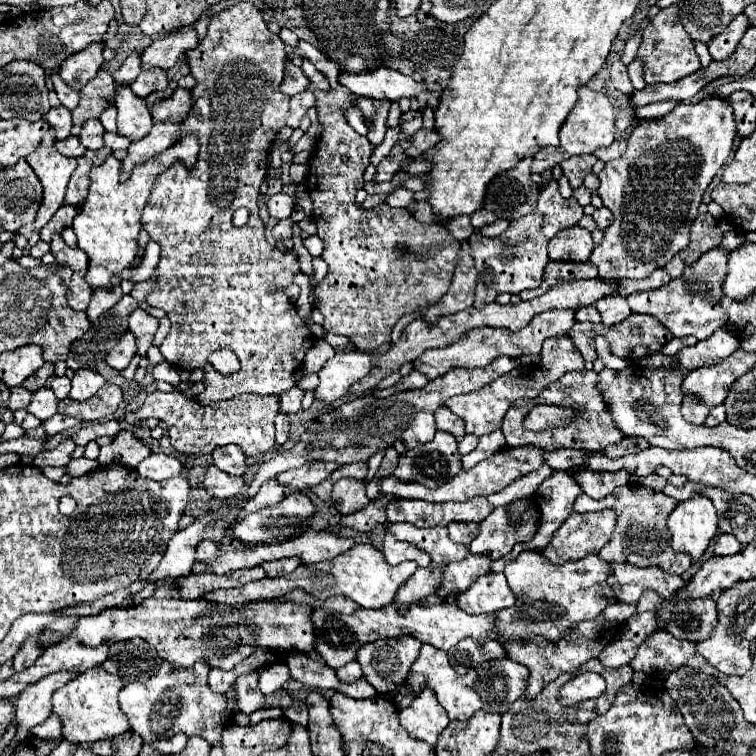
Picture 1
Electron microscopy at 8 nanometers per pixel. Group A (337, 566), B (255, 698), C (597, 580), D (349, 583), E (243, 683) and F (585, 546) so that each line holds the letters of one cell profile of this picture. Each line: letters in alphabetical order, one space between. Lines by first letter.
A D
B E
C
F

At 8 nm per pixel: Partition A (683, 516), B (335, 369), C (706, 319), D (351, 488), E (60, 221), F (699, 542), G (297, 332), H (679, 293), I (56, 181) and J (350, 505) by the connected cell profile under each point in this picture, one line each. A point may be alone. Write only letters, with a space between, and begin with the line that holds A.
A F
B
C H
D J
E
G
I

